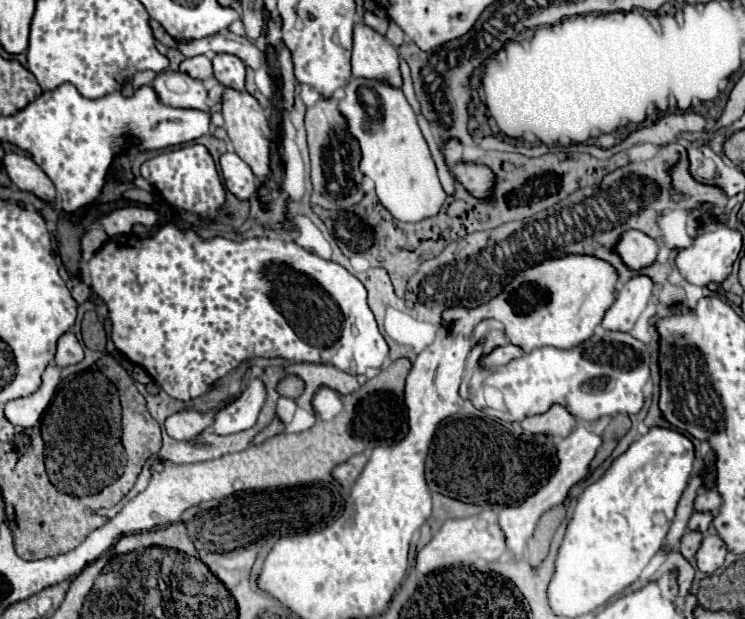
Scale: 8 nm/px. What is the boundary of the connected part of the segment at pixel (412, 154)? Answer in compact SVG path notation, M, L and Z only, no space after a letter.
M352 78L344 90L346 96L338 110L346 118L348 134L358 140L362 152L358 166L374 182L380 204L400 222L420 222L436 216L448 194L440 186L436 164L402 90L364 78Z

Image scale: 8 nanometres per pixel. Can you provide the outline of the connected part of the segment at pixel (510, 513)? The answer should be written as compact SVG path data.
M578 424L578 426L570 432L570 436L566 436L564 440L560 440L560 442L556 444L558 468L556 468L556 472L550 476L548 484L540 486L540 488L538 488L532 496L528 496L520 506L502 506L502 508L500 508L500 526L504 528L504 534L508 536L508 550L514 554L514 558L518 558L518 560L522 558L522 546L530 540L530 536L532 536L532 532L534 532L534 528L536 528L538 518L540 518L548 508L552 508L552 506L556 506L556 504L562 504L562 502L566 500L566 496L568 496L568 490L570 490L576 482L580 482L582 478L586 478L586 474L588 474L588 464L590 464L590 460L594 458L594 454L596 454L596 450L600 448L600 444L602 444L602 438L600 438L600 436L596 436L596 434L592 434L590 430L586 430L584 424Z

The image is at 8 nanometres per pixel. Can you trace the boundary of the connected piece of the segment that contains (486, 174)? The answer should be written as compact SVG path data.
M448 138L442 144L444 160L450 174L478 200L490 200L494 194L496 176L486 164L474 164L462 160L462 142L458 138Z

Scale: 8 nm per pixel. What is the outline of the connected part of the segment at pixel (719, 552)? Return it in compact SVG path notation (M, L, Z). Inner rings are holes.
M706 534L702 538L702 544L700 544L698 552L696 552L698 570L704 572L704 574L712 574L716 568L720 568L724 564L726 552L728 552L728 548L718 536Z

